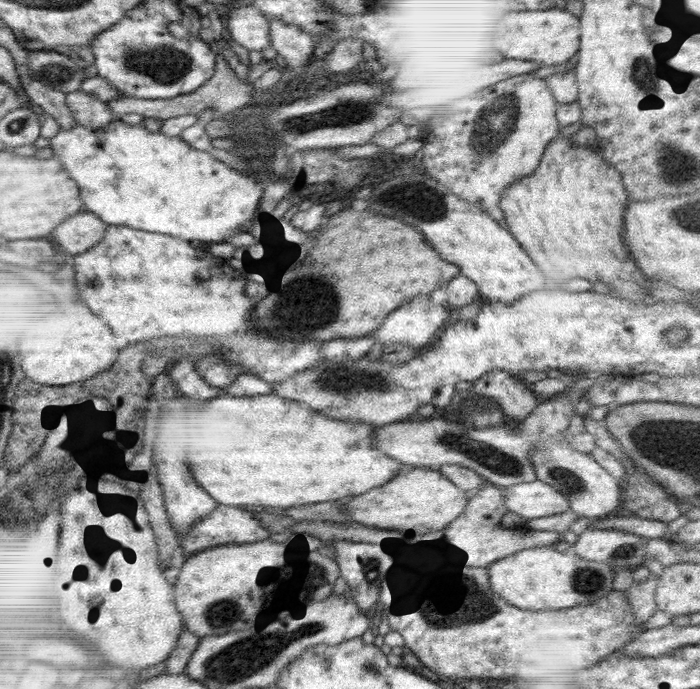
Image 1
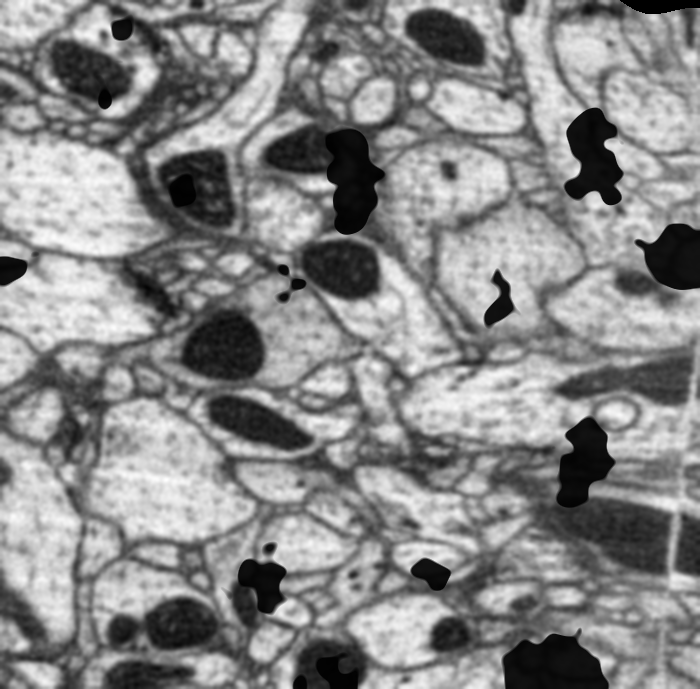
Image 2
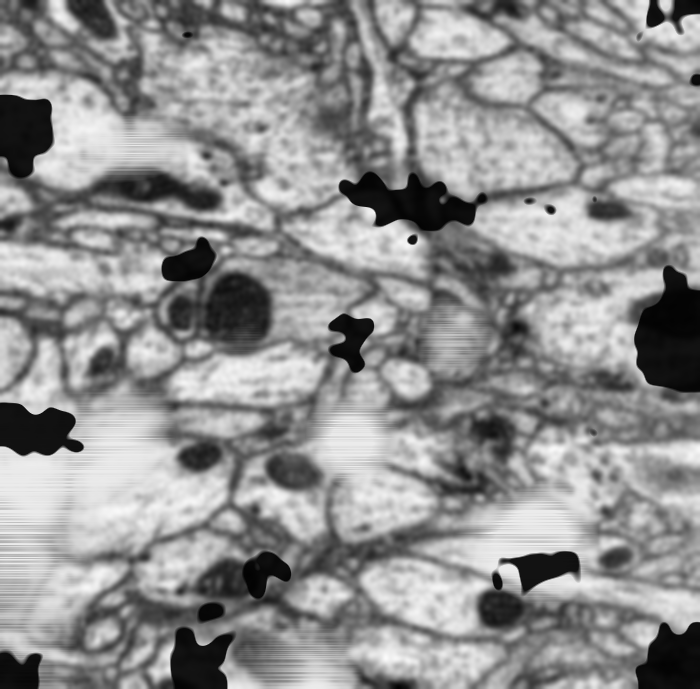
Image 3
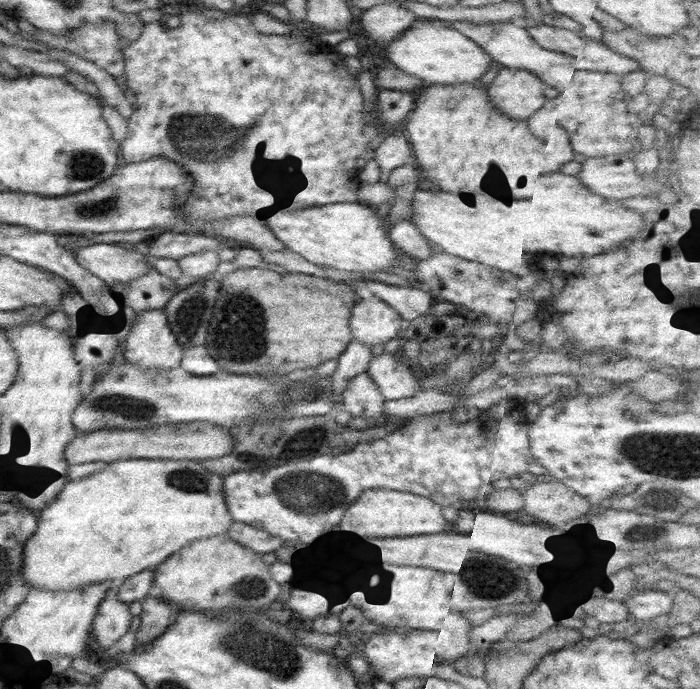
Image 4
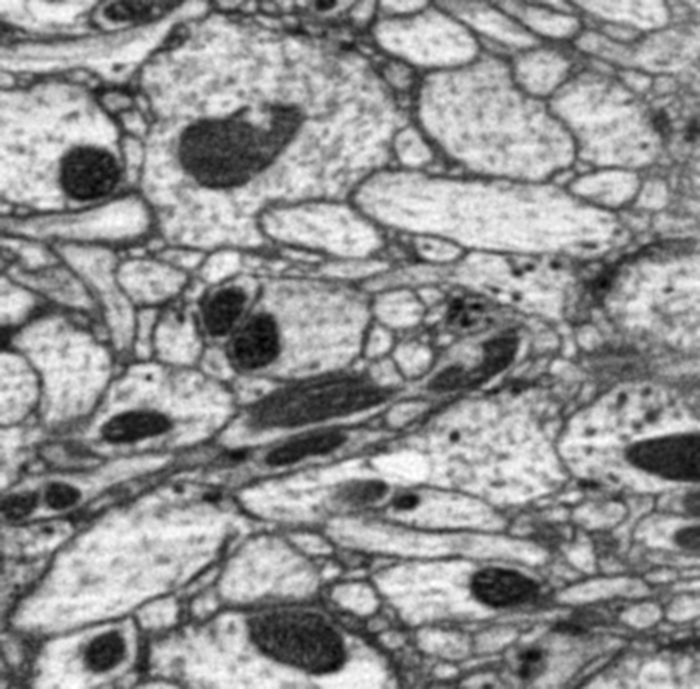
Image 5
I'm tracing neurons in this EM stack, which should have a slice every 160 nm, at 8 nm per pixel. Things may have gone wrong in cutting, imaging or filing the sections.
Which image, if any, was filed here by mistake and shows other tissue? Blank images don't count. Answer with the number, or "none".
none

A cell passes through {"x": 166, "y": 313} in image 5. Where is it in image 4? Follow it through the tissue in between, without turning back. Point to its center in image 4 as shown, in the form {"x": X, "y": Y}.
{"x": 149, "y": 346}

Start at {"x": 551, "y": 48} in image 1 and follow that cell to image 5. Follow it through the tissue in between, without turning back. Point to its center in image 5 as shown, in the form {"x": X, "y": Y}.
{"x": 431, "y": 39}

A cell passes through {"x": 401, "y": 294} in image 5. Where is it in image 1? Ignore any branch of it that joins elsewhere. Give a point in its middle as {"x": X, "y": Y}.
{"x": 419, "y": 324}

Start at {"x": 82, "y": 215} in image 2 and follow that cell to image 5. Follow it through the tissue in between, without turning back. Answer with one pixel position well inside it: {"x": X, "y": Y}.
{"x": 51, "y": 147}

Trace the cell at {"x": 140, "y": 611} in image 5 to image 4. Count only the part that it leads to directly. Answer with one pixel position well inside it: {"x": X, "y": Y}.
{"x": 112, "y": 620}

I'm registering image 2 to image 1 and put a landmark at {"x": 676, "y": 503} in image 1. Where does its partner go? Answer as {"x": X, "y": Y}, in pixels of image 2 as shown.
{"x": 570, "y": 573}

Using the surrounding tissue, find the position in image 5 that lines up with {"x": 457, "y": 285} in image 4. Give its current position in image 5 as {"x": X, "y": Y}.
{"x": 479, "y": 277}

